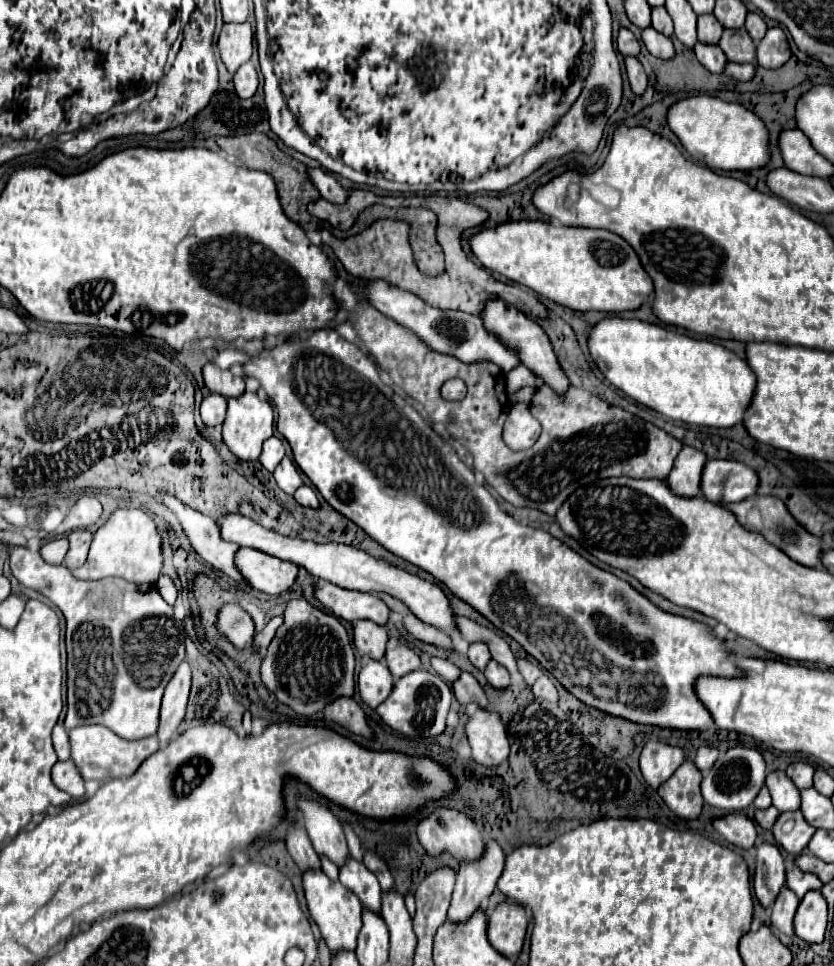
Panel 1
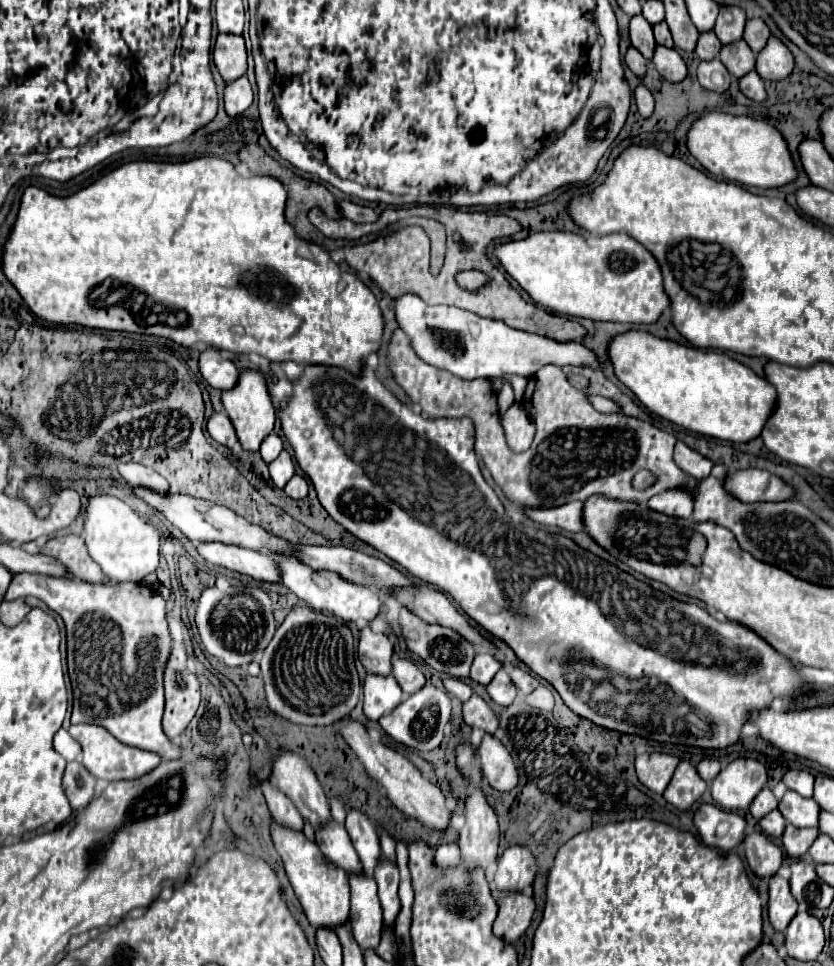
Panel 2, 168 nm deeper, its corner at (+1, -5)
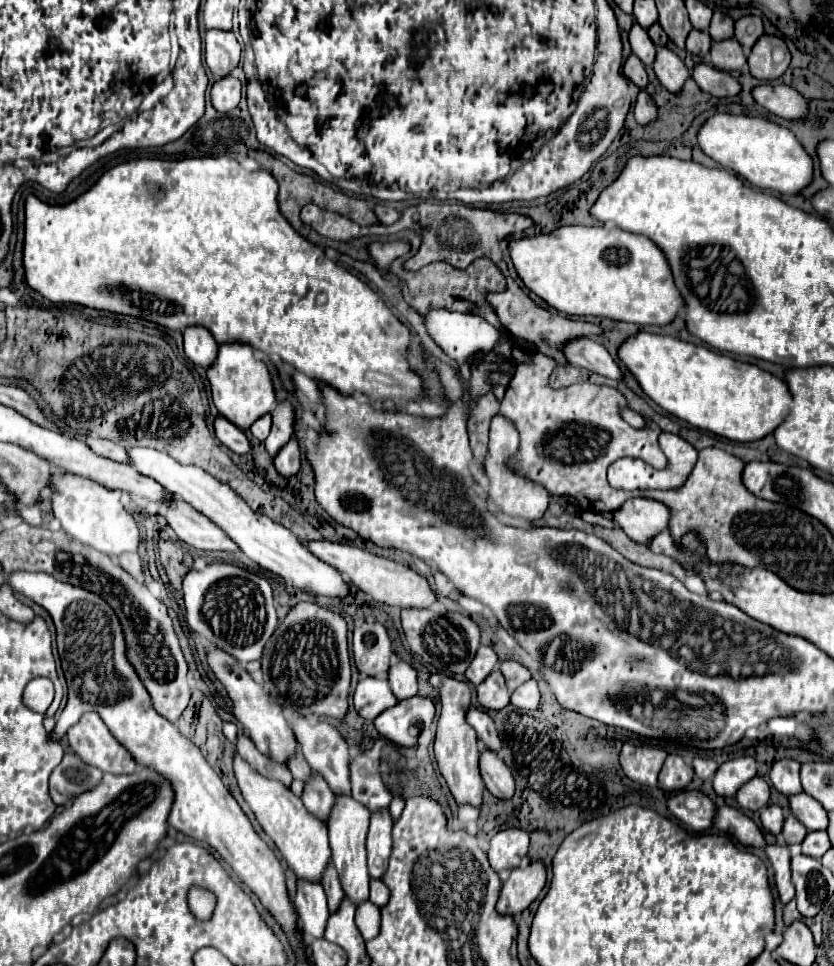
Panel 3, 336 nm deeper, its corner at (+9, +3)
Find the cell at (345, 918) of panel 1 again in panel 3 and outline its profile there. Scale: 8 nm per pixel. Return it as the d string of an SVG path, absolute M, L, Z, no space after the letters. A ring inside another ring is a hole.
M238 752L234 754L234 776L238 780L244 800L256 814L256 820L260 822L264 832L274 840L274 844L286 858L286 864L296 872L296 878L320 882L332 856L328 846L326 824L318 822L318 818L314 818L314 814L310 814L302 806L302 800L296 794L292 794L292 790L286 788L280 780L264 778L256 770L252 770L252 766L246 760L242 760Z

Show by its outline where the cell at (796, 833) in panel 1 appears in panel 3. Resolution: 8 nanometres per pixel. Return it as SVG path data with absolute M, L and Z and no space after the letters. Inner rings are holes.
M792 814L784 820L784 828L782 828L784 840L786 844L800 844L804 840L804 836L808 834L808 830L798 822L798 818L794 818Z

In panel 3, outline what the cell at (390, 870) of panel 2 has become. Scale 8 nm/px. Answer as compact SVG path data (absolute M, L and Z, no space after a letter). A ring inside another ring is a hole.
M388 810L372 812L368 840L366 840L368 872L372 878L380 878L388 866L388 858L392 850L392 826L394 820Z

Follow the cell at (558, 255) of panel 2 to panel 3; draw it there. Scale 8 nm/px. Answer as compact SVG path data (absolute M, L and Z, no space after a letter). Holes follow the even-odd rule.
M560 226L550 234L520 238L510 242L510 258L522 282L548 306L570 316L602 316L632 324L670 324L684 306L682 294L674 286L670 264L662 250L646 236L626 232L616 226Z

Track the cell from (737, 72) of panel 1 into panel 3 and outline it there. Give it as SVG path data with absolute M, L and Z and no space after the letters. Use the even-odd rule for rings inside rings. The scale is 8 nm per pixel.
M764 84L754 88L752 92L754 100L766 108L768 112L784 118L784 120L794 120L794 118L806 118L806 106L808 100L792 86L786 84Z

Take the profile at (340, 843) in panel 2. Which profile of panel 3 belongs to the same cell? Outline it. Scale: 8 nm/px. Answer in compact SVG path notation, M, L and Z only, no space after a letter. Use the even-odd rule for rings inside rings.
M314 772L306 782L304 782L304 792L302 792L302 800L304 806L318 816L322 822L328 820L330 810L334 806L334 792L330 790L330 786L324 782L322 774Z

